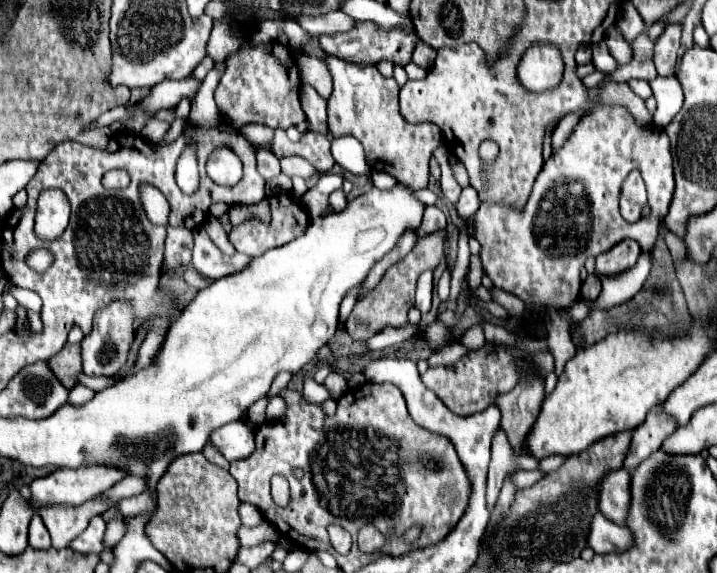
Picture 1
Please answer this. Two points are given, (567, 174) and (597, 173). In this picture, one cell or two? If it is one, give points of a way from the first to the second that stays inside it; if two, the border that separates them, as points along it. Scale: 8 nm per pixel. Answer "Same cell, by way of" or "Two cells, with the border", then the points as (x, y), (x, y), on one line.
Same cell, by way of (584, 171)

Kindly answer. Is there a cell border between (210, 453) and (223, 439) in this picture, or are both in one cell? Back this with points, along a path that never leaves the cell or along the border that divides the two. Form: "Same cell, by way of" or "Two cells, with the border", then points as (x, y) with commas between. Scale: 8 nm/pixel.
Two cells, with the border (209, 442), (212, 442), (222, 452), (222, 455), (224, 455), (224, 457), (230, 462)

